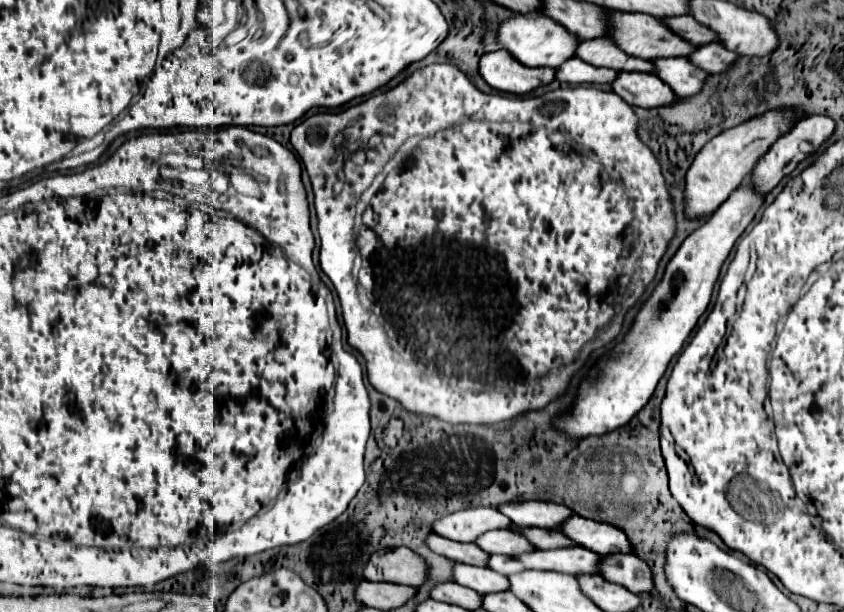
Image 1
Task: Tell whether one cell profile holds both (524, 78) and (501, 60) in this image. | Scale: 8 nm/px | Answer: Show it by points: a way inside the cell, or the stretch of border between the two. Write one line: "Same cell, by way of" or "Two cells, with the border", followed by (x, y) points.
Same cell, by way of (509, 75)

